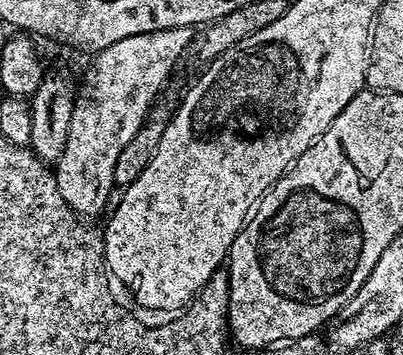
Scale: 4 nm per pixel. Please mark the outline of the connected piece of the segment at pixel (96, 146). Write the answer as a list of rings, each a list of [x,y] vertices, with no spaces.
[[[191,26],[142,32],[110,44],[110,48],[93,57],[96,59],[92,62],[92,102],[80,97],[73,101],[66,144],[54,164],[58,192],[81,219],[105,213],[104,205],[114,191],[114,163],[157,101],[156,86],[163,84],[193,41]]]

